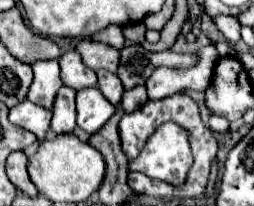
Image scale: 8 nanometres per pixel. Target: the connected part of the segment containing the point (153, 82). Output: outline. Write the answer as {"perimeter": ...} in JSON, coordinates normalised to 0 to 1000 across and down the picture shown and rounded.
{"perimeter":[[[843,218],[787,228],[772,248],[772,306],[740,335],[717,325],[614,325],[575,393],[591,481],[646,481],[717,442],[803,442],[827,413],[835,335],[858,296],[858,248]]]}

